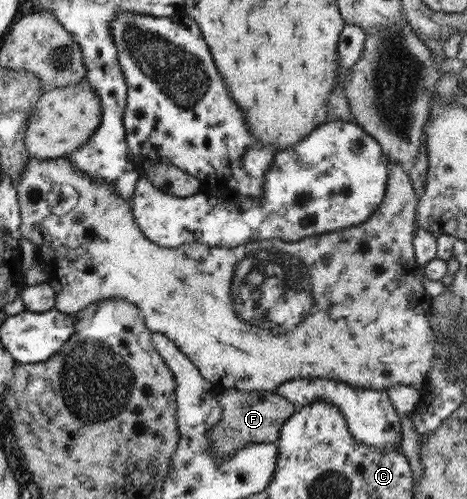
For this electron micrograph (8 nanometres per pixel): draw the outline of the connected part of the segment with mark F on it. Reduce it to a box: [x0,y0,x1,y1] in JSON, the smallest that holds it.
[206,389,297,461]

